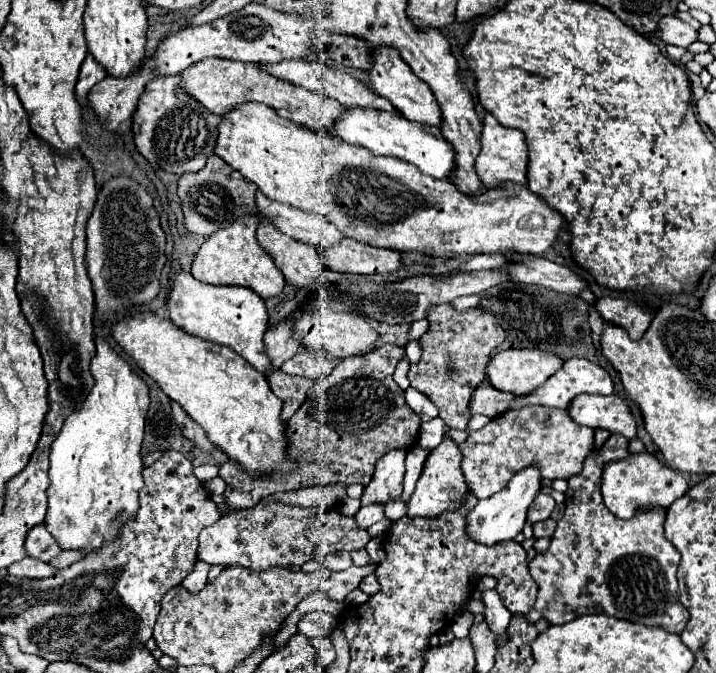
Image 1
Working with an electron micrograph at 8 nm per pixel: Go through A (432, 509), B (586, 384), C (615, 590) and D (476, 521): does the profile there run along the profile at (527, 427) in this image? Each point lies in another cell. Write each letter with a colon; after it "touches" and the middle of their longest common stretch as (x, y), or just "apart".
A: touches (461, 468)
B: touches (538, 405)
C: touches (582, 465)
D: touches (511, 478)

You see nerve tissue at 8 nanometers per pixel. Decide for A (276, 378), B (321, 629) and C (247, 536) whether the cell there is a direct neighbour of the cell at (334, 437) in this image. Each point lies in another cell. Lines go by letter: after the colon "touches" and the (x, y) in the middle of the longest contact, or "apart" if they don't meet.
A: touches (303, 403)
B: apart
C: touches (247, 507)

